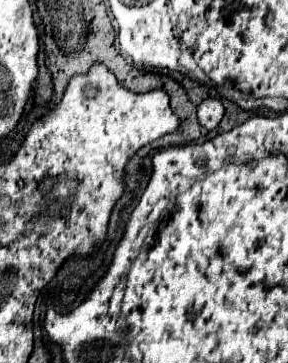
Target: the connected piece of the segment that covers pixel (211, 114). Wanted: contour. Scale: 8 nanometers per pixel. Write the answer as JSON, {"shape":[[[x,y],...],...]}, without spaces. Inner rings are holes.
{"shape":[[[209,97],[209,99],[201,101],[201,105],[197,105],[197,119],[199,119],[201,127],[211,131],[219,125],[221,117],[223,117],[223,105],[219,99]]]}

